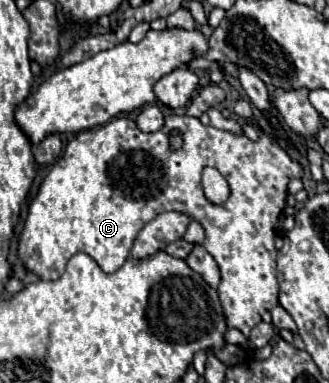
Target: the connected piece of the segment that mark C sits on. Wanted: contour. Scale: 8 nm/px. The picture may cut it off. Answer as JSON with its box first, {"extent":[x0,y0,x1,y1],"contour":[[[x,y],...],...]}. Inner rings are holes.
{"extent":[18,116,302,336],"contour":[[[166,116],[164,126],[158,132],[144,134],[132,120],[114,118],[104,126],[78,132],[74,140],[68,142],[64,156],[44,178],[36,198],[30,204],[30,212],[18,244],[18,254],[26,268],[38,274],[42,280],[60,278],[64,274],[66,262],[76,252],[92,256],[104,272],[116,272],[128,260],[136,234],[150,220],[168,210],[184,212],[192,220],[198,220],[206,230],[206,250],[220,268],[218,296],[228,326],[238,328],[244,336],[250,336],[250,330],[262,320],[262,314],[278,304],[274,228],[286,206],[288,180],[292,176],[300,178],[302,168],[266,134],[262,134],[258,142],[252,142],[246,136],[236,136],[212,126],[204,126],[198,118],[190,116]],[[172,128],[180,130],[184,136],[184,146],[178,150],[170,150],[168,146],[168,134]],[[206,166],[218,168],[230,184],[230,198],[222,206],[210,204],[202,192],[200,174]]]}

